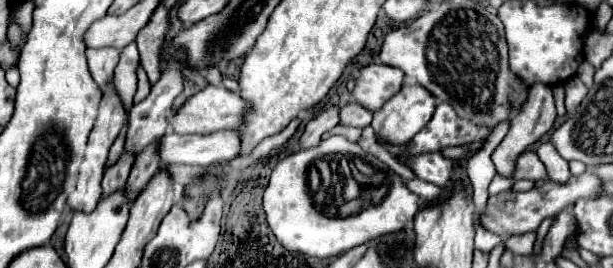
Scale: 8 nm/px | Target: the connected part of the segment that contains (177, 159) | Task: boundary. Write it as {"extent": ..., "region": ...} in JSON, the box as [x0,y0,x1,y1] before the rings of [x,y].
{"extent":[161,131,241,165],"region":[[[215,131],[211,135],[177,135],[167,133],[161,139],[161,161],[175,165],[213,165],[235,159],[241,151],[239,131]]]}

